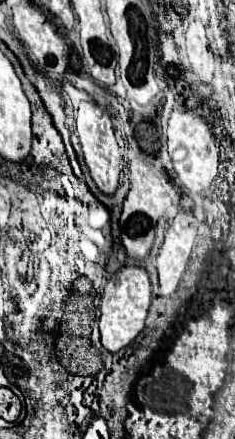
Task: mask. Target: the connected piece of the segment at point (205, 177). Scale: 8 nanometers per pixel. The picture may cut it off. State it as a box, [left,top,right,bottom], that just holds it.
[167,110,219,192]

